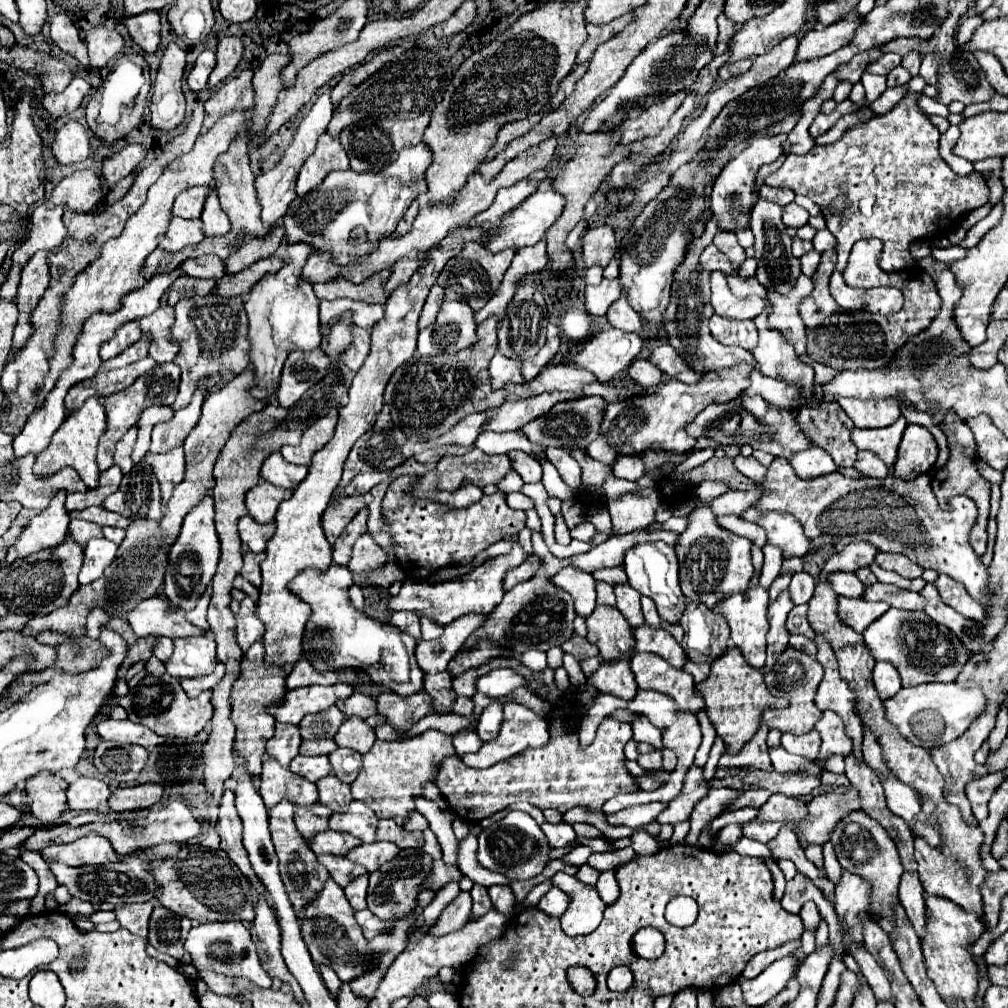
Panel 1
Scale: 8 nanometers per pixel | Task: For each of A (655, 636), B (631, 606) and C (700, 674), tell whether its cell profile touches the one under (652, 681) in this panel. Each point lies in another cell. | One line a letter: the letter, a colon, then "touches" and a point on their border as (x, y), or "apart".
A: touches (660, 657)
B: apart
C: touches (690, 675)

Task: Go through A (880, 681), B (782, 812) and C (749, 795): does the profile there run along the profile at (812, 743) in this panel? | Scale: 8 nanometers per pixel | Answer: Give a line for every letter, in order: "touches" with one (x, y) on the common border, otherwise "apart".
A: apart
B: apart
C: apart

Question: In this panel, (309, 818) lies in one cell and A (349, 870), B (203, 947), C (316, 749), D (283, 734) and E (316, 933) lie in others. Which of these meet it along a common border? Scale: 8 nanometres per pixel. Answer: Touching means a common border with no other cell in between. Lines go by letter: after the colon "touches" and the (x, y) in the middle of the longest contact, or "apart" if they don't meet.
A: apart
B: apart
C: apart
D: apart
E: apart

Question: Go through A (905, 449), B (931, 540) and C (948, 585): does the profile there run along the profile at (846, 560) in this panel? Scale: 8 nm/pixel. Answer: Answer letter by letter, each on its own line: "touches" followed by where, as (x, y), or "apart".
A: apart
B: touches (857, 540)
C: apart

